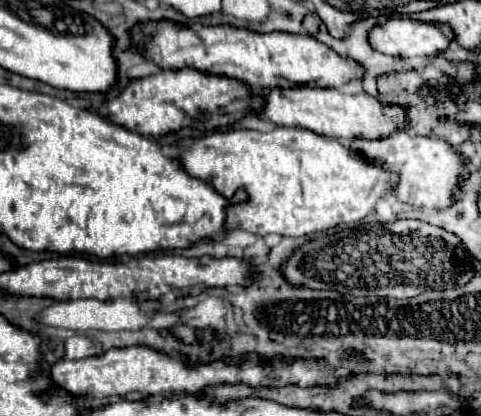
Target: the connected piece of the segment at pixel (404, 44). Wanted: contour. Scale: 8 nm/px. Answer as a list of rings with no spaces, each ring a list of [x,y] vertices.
[[[393,18],[385,26],[369,32],[375,50],[401,58],[433,56],[447,50],[455,42],[455,32],[447,24],[429,24],[413,18]]]

